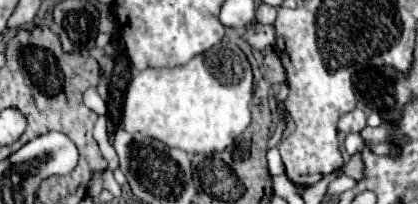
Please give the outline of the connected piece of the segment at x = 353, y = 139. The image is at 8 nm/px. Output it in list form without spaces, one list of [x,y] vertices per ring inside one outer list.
[[[348,134],[344,146],[346,146],[348,154],[356,154],[356,152],[362,152],[368,144],[366,144],[366,140],[360,134]]]

